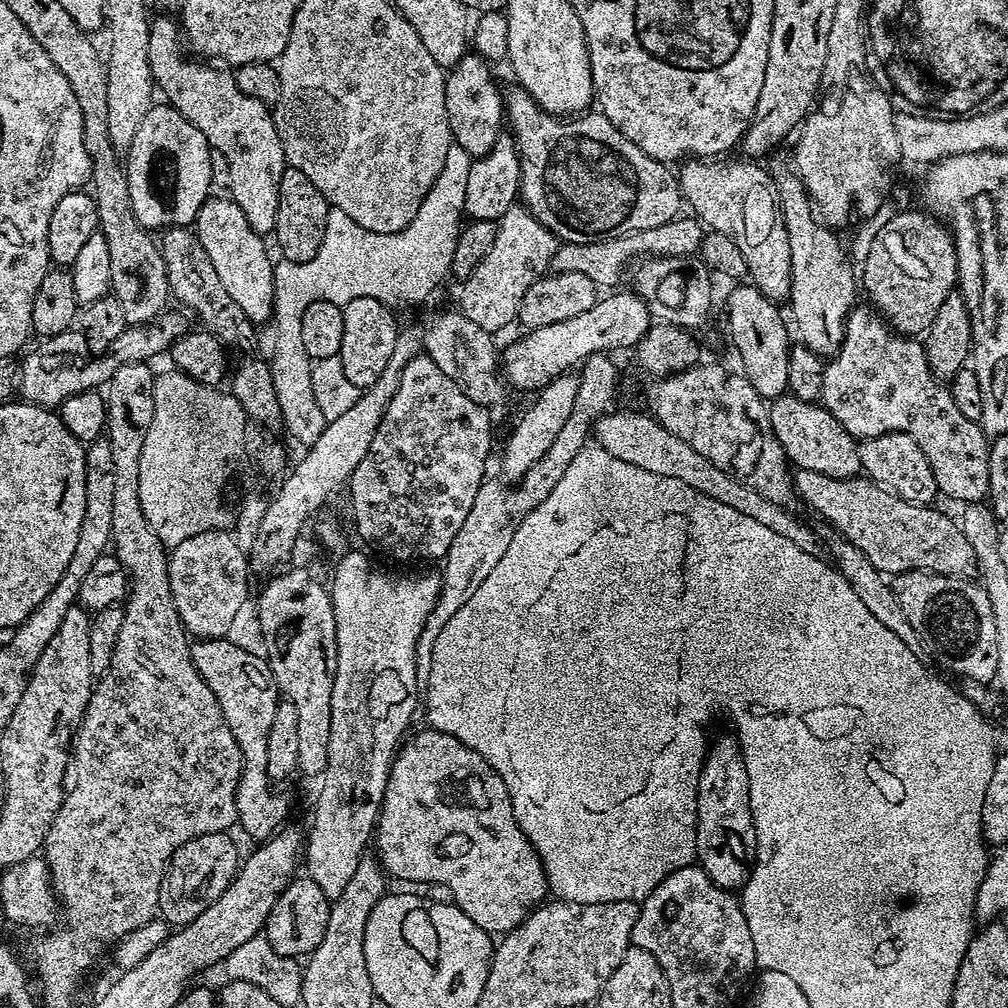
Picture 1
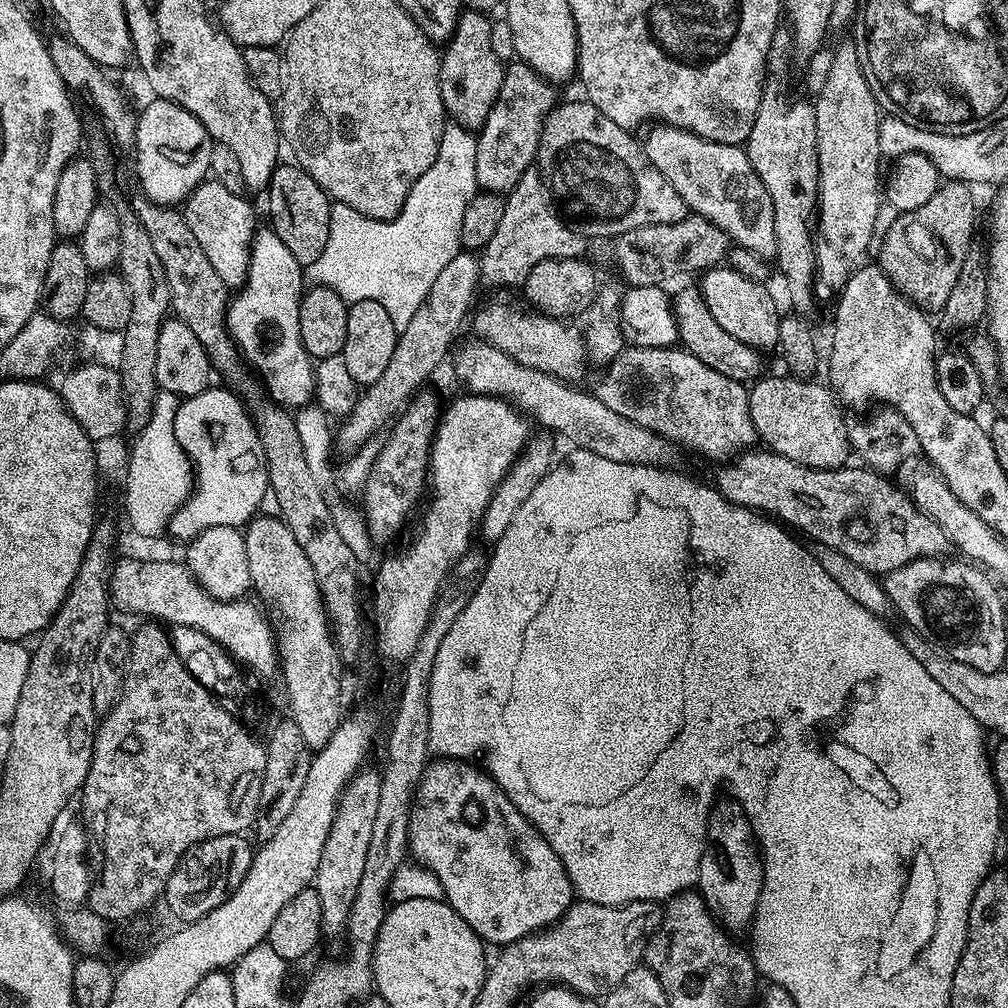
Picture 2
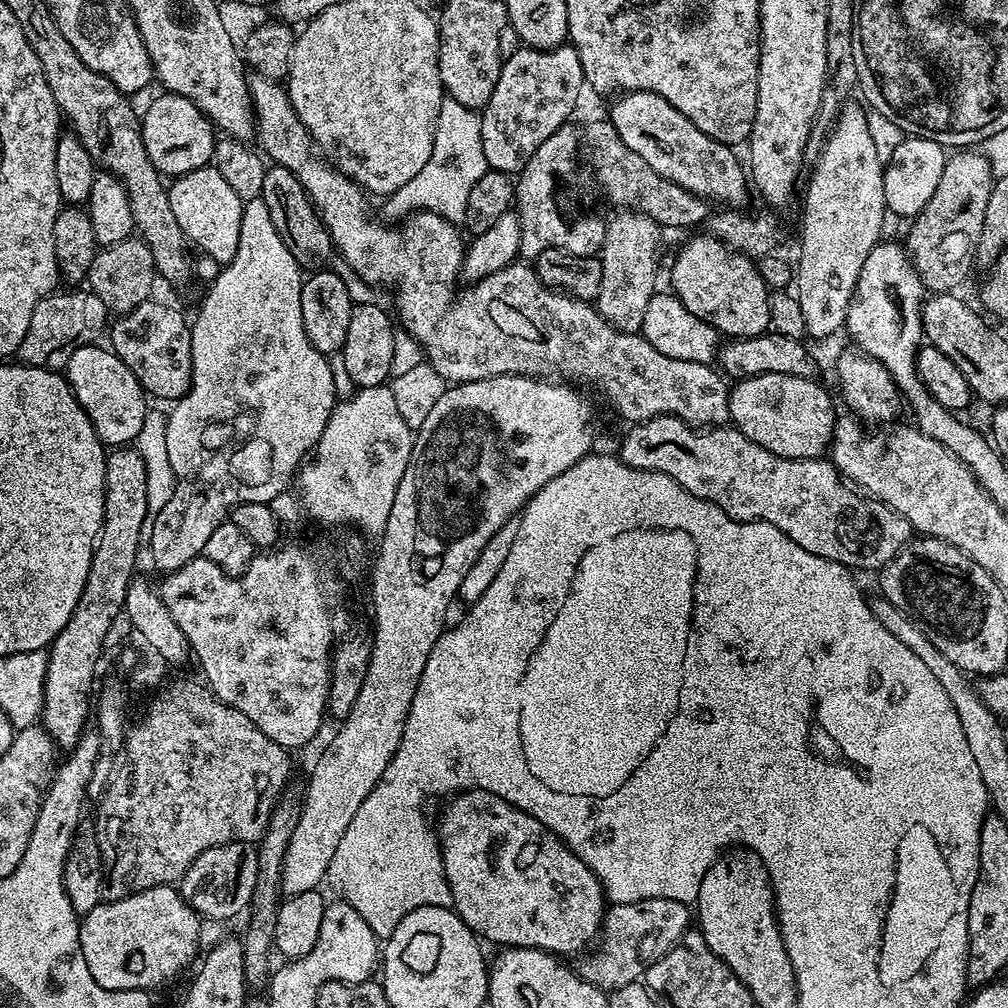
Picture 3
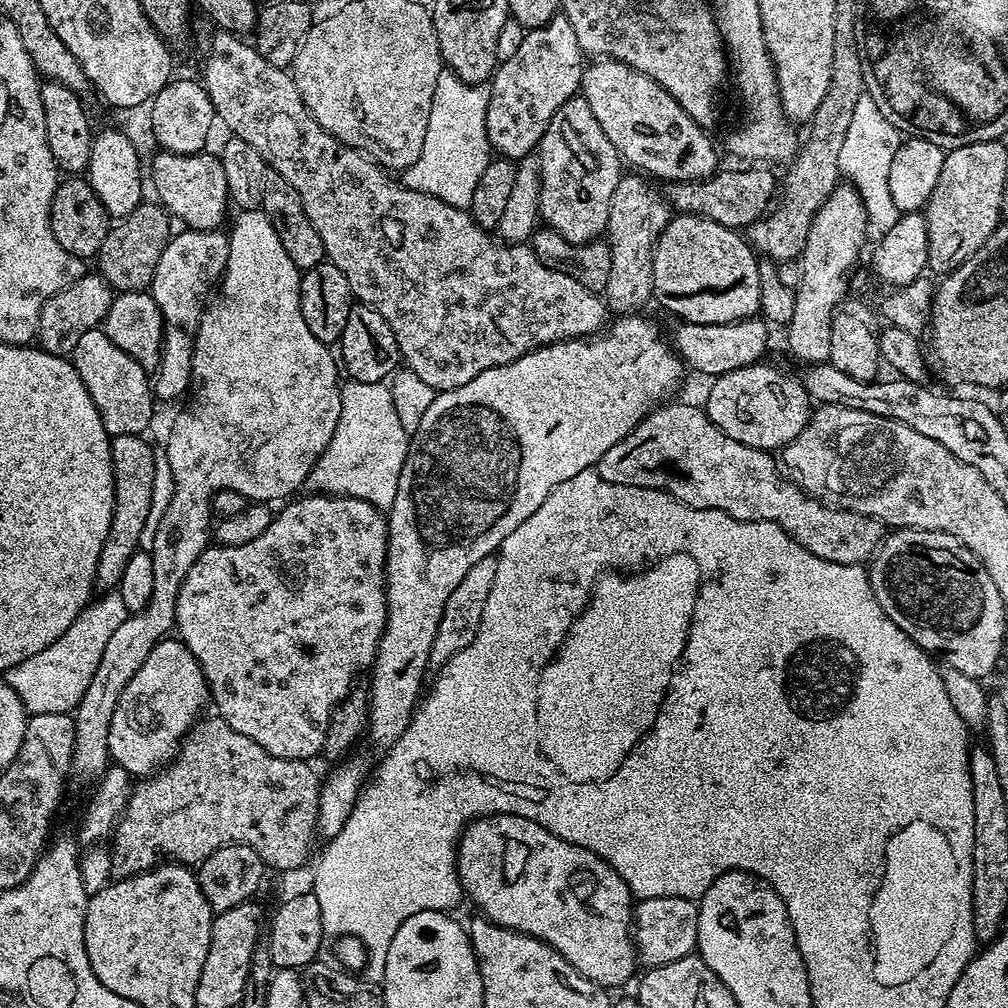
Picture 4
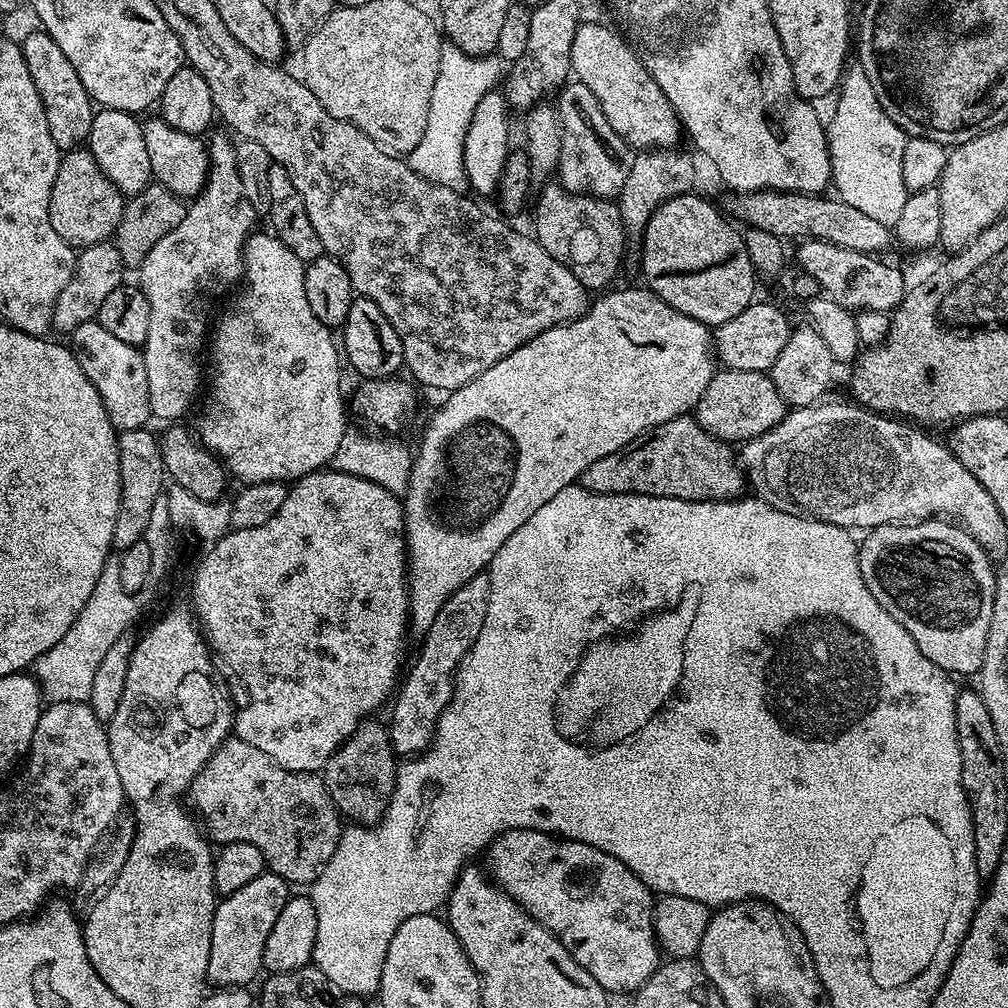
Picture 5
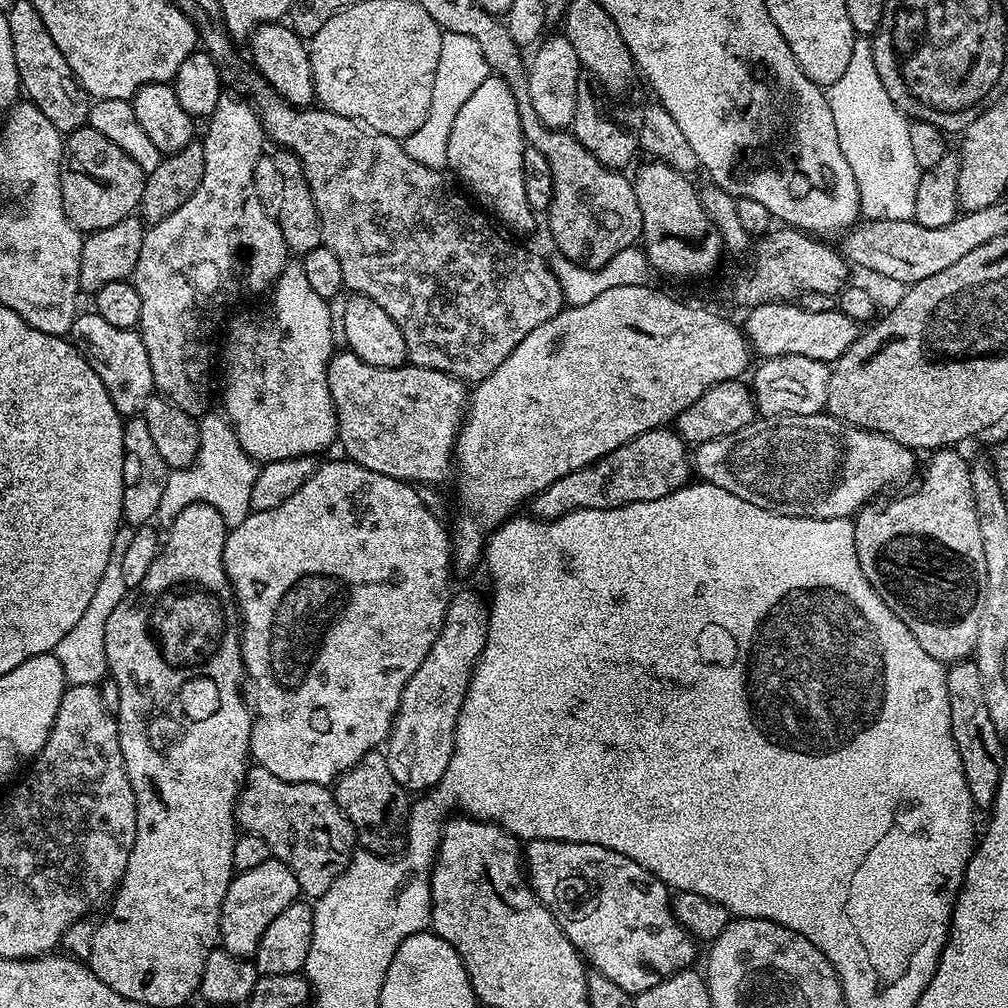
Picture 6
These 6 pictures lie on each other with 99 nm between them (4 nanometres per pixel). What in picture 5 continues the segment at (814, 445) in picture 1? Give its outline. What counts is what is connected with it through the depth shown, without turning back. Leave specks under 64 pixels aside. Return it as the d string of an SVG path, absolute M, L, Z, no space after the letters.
M738 370L717 371L694 409L698 426L725 442L743 442L758 438L766 434L766 430L778 426L778 422L782 422L785 415L784 399L782 394L778 394L768 372Z

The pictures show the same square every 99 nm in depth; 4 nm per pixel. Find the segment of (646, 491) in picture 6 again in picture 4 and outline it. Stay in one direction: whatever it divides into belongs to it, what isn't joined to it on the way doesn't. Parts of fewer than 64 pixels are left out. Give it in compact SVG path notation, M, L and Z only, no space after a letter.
M665 402L660 407L653 408L638 426L634 426L634 430L625 440L614 442L614 446L610 446L606 454L602 454L594 471L604 480L615 484L663 488L675 500L680 500L691 508L718 510L736 520L769 520L786 530L786 534L795 538L806 550L810 550L810 554L826 558L830 562L863 565L875 556L876 549L886 535L885 525L879 520L873 516L847 512L844 508L833 508L817 497L808 495L791 479L788 481L780 477L782 468L772 452L734 442L734 438L730 438L721 428L714 426L714 422L710 422L703 407L672 403Z

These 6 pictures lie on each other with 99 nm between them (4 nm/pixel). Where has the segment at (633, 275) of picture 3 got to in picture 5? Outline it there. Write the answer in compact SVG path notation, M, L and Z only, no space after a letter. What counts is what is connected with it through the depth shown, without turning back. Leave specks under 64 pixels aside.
M657 148L640 150L633 155L630 175L626 177L618 197L625 233L643 233L654 210L658 210L660 204L665 204L675 196L683 196L693 191L692 183L696 180L696 164L686 153L680 151L676 148Z

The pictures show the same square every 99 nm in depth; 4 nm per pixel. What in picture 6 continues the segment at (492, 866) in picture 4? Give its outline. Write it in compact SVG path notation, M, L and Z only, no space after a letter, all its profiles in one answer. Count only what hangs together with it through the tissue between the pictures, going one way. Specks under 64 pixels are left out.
M530 840L522 852L526 884L552 912L552 917L581 957L595 971L617 983L622 990L639 994L658 986L660 980L683 972L696 956L697 941L674 918L670 889L638 862L597 844L575 844L561 840Z

